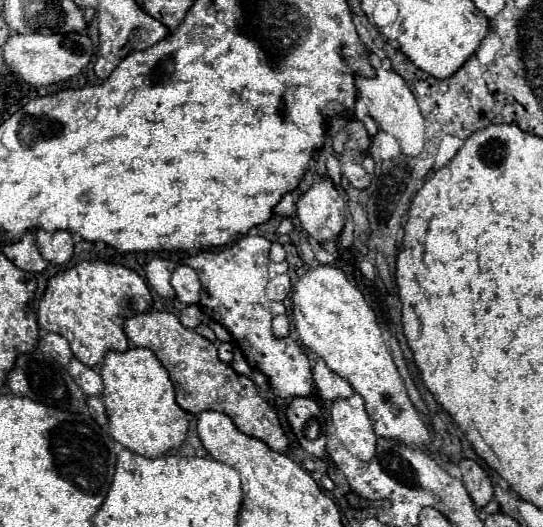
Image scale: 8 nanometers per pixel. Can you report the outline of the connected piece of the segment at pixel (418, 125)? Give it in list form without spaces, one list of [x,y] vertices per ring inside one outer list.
[[[369,52],[368,59],[371,66],[376,70],[374,78],[356,78],[356,86],[360,90],[360,98],[368,106],[368,114],[376,120],[382,132],[392,134],[398,138],[398,144],[404,154],[408,156],[418,156],[424,150],[424,132],[426,132],[426,118],[422,116],[416,96],[412,94],[410,86],[404,82],[402,76],[398,76],[392,70],[384,70],[380,66],[380,58]]]

